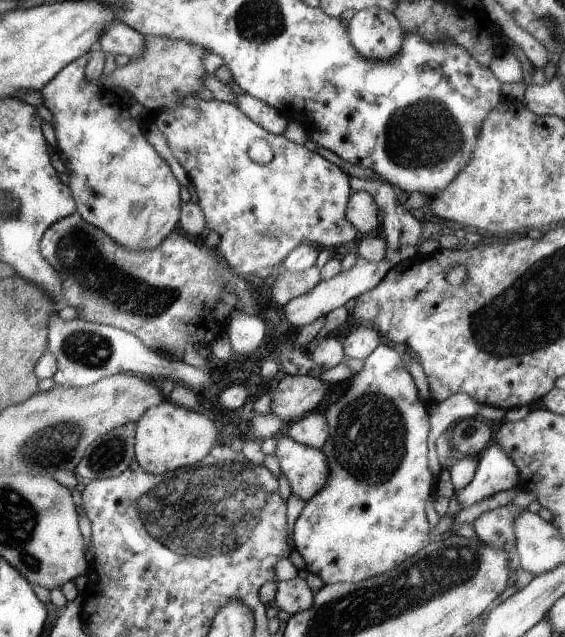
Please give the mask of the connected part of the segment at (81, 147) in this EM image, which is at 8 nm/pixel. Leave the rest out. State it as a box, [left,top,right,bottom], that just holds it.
[42,52,181,250]

